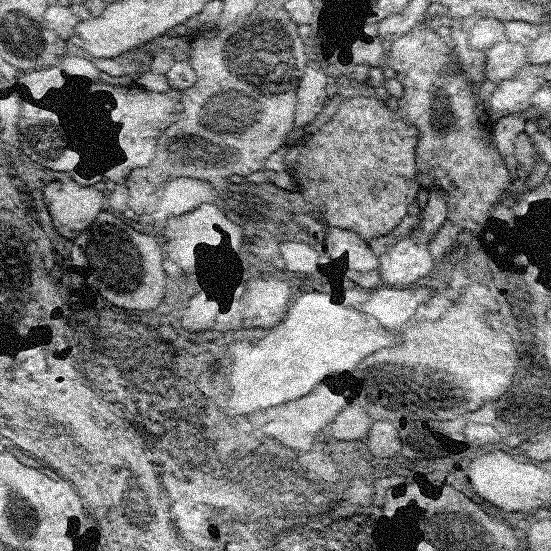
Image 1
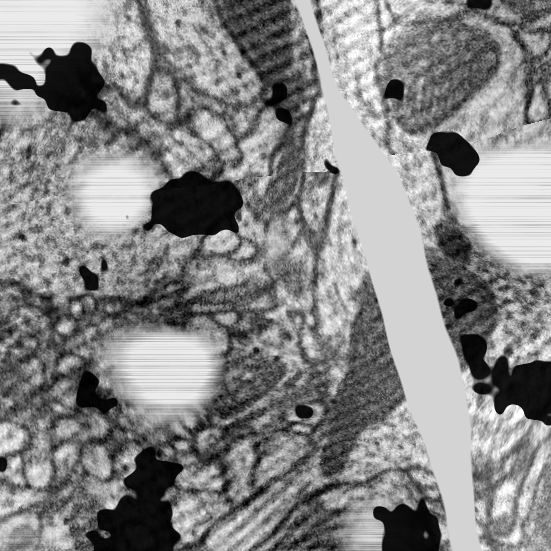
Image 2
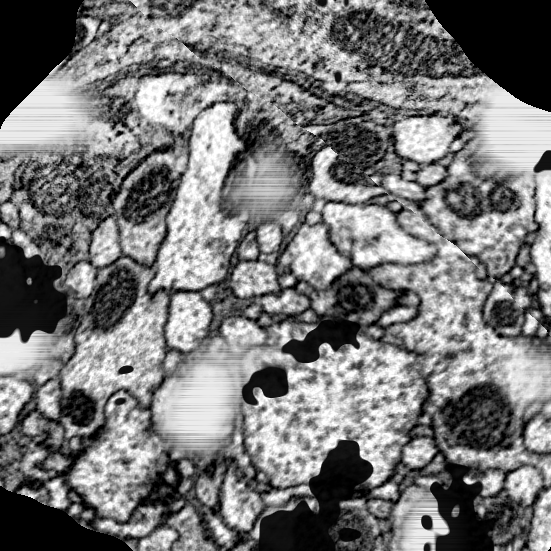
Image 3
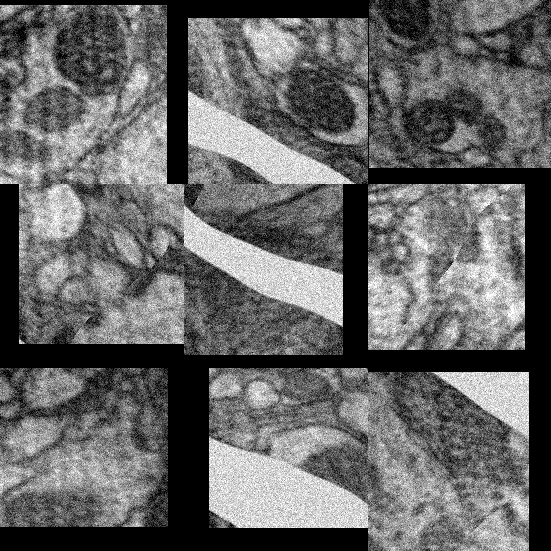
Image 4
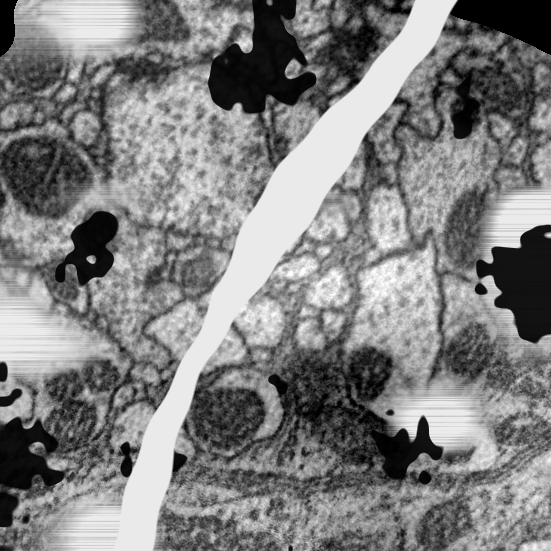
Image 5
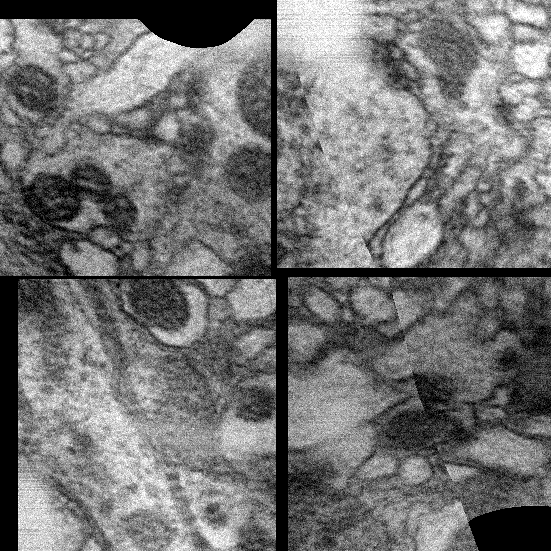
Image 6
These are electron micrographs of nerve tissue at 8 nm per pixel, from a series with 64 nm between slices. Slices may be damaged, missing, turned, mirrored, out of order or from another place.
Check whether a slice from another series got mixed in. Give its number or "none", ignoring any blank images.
2

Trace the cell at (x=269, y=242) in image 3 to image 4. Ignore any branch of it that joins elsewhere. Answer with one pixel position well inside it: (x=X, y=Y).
(x=50, y=278)

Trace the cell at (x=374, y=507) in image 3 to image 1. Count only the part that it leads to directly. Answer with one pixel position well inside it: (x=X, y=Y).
(x=367, y=53)

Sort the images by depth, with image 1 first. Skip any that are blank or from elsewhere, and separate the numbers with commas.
1, 4, 6, 5, 3

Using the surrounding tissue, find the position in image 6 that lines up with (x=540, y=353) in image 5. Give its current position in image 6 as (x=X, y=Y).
(x=334, y=536)

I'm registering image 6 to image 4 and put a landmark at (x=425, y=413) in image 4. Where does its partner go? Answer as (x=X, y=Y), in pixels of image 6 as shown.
(x=141, y=398)

